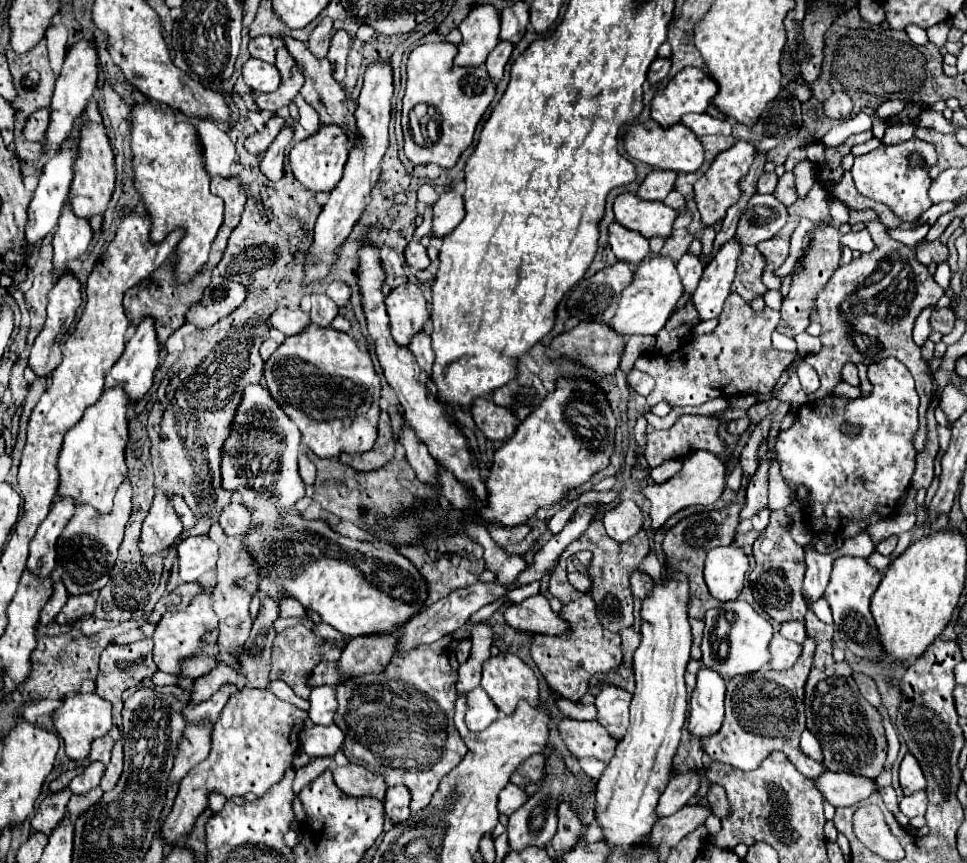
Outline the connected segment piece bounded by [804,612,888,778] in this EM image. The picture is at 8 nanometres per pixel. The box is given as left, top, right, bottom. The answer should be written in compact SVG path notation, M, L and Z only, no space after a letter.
M814 612L806 614L808 634L822 634L818 638L818 648L814 654L812 672L806 682L806 728L818 738L824 754L824 766L834 772L852 772L868 778L876 778L886 762L888 742L882 728L882 718L878 710L860 698L854 680L852 668L846 662L836 664L832 660L832 634L834 626L820 622Z

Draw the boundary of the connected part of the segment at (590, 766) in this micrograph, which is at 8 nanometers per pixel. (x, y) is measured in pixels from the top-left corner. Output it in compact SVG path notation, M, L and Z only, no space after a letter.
M582 758L580 760L580 766L582 766L582 770L590 776L590 778L594 778L594 780L598 780L600 778L600 774L604 772L604 768L606 768L606 764L604 762L600 762L600 760L590 760L590 758Z

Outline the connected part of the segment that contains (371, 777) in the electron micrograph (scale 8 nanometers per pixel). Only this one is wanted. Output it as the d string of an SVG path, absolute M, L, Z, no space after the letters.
M348 764L344 768L340 766L332 766L332 774L334 774L334 782L340 786L342 792L352 794L354 798L358 796L372 796L378 800L384 800L386 796L386 782L382 782L382 776L362 768L362 766L354 766Z

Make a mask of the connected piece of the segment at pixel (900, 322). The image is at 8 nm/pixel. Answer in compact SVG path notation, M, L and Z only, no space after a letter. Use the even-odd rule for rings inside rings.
M866 222L872 234L876 250L854 258L848 266L840 266L828 280L828 286L820 292L816 300L818 322L822 324L820 340L822 350L818 354L806 356L804 360L814 366L820 387L815 392L815 400L832 395L833 389L841 382L842 368L854 362L860 372L860 382L864 388L866 366L878 358L894 356L904 366L910 368L916 380L916 392L920 396L919 428L914 436L914 448L924 452L926 446L926 410L932 400L932 370L928 360L922 358L920 346L912 340L914 320L926 306L936 306L944 296L944 290L936 284L930 270L918 262L914 250L898 240L894 240L882 222ZM860 332L864 336L860 336ZM880 344L880 346L874 346Z

